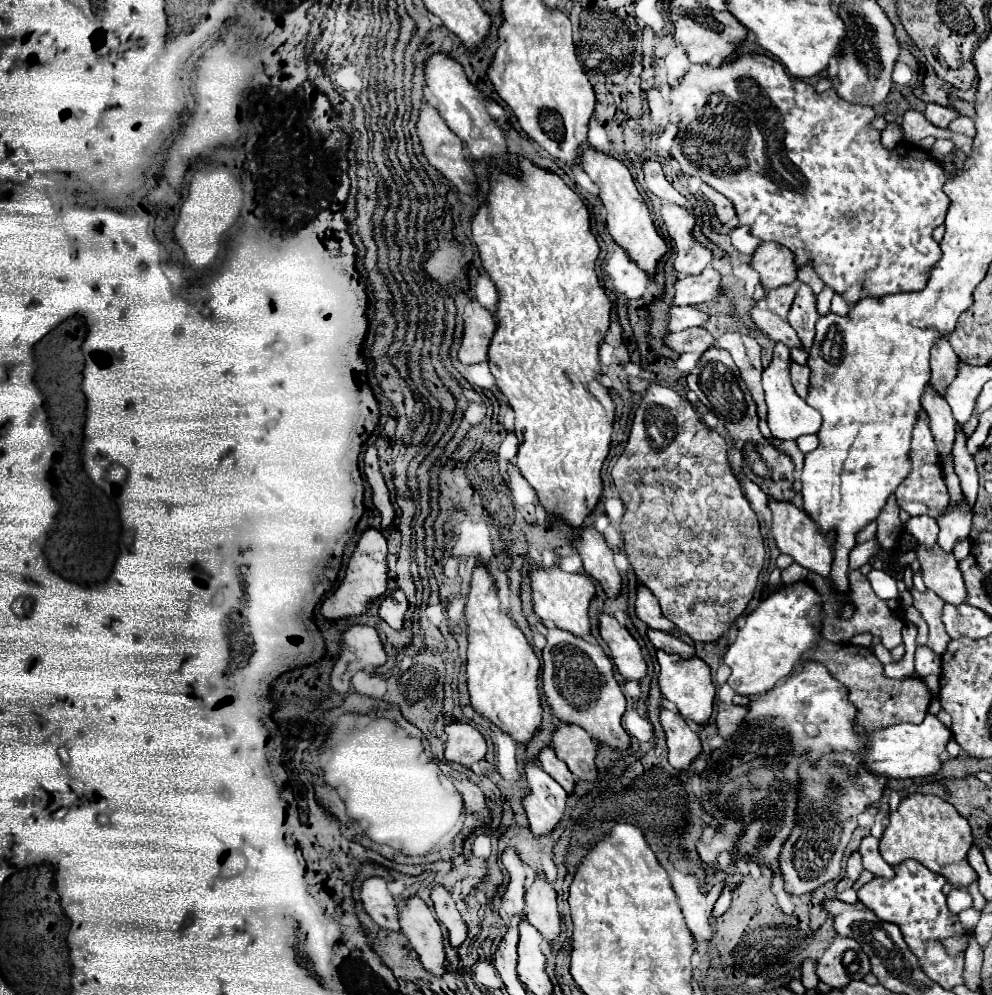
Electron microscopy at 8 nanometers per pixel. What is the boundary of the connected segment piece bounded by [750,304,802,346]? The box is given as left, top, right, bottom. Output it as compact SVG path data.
M756 304L756 306L752 306L750 316L752 316L752 322L756 324L756 328L764 336L768 336L770 340L774 340L774 342L780 340L786 346L802 346L798 336L796 336L796 332L794 332L794 328L786 320L782 320L780 316L772 314L770 310L766 310L766 308Z

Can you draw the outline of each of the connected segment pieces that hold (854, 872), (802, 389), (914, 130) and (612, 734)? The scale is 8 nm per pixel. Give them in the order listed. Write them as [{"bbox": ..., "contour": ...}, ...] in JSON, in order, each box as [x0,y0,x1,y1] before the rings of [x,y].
[{"bbox":[838,852,862,892],"contour":[[[852,852],[850,858],[848,858],[848,862],[846,862],[844,878],[838,882],[838,892],[852,888],[852,884],[854,884],[856,878],[860,876],[860,870],[862,870],[862,858],[860,858],[858,852]]]},{"bbox":[790,362,810,398],"contour":[[[790,362],[790,380],[792,380],[796,394],[802,398],[806,398],[806,394],[808,394],[808,378],[810,378],[808,366],[800,366],[796,362]]]},{"bbox":[900,108,946,142],"contour":[[[910,108],[908,112],[904,112],[902,116],[902,122],[900,122],[902,130],[904,130],[904,136],[908,142],[916,142],[916,140],[922,140],[926,136],[934,136],[934,138],[946,138],[946,128],[940,130],[936,126],[932,126],[918,110]]]},{"bbox":[542,628,628,750],"contour":[[[554,628],[546,632],[546,648],[542,650],[542,660],[542,688],[552,714],[560,720],[582,726],[596,742],[626,750],[628,734],[620,724],[626,710],[626,700],[620,684],[614,678],[612,660],[604,654],[602,646],[586,642],[580,636],[572,636],[572,632]]]}]

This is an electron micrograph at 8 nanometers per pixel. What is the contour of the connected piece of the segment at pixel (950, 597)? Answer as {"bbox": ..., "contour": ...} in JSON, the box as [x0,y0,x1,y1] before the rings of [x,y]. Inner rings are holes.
{"bbox":[916,544,966,604],"contour":[[[938,544],[934,546],[916,546],[916,558],[920,562],[924,584],[936,592],[948,604],[964,604],[966,590],[962,572],[952,552],[944,552]]]}

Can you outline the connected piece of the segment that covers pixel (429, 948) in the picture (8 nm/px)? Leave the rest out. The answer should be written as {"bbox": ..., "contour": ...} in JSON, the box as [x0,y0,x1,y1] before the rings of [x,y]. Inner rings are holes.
{"bbox":[400,894,444,974],"contour":[[[416,894],[404,900],[404,908],[400,908],[400,932],[410,940],[426,970],[432,974],[444,974],[440,924]]]}

